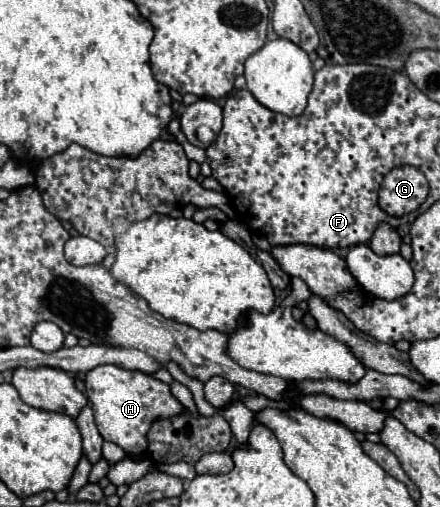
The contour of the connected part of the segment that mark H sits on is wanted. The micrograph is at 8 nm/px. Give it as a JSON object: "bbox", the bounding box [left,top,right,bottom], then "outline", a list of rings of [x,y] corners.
{"bbox":[85,365,183,453],"outline":[[[99,365],[85,375],[85,393],[95,411],[95,423],[105,441],[117,443],[127,453],[147,451],[147,431],[157,417],[173,417],[183,405],[171,395],[169,385],[141,371],[121,369],[117,365]]]}

